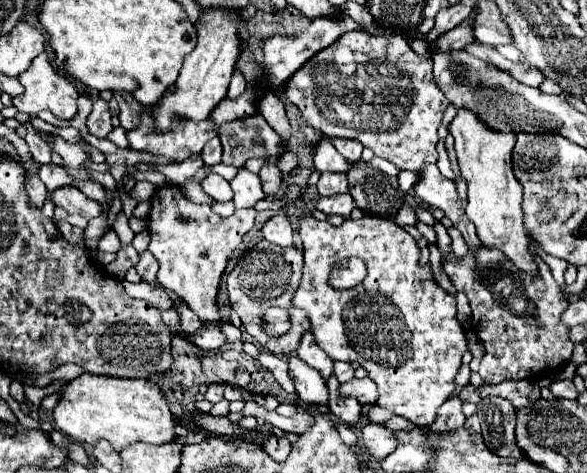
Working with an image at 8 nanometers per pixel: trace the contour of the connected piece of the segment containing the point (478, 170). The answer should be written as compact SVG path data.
M457 109L457 117L451 123L451 135L455 137L455 151L461 165L461 175L469 187L467 217L475 223L477 235L485 247L497 247L525 273L537 275L537 265L531 259L531 233L523 223L521 195L523 189L513 175L511 151L515 145L515 133L491 131L469 109Z

